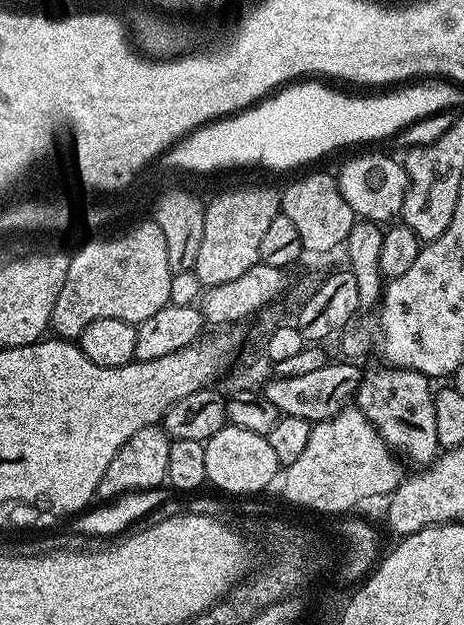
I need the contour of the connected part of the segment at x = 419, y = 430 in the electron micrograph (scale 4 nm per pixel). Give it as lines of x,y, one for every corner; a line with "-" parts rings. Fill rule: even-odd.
379,364
376,370
371,370
362,375
359,379
359,390
353,399
354,405
364,414
377,428
377,432
388,446
400,459
408,458
411,462
423,462
419,464
430,464
435,461
440,453
441,447
437,440
437,422
433,417
433,382
416,370
406,370
400,366
388,366

